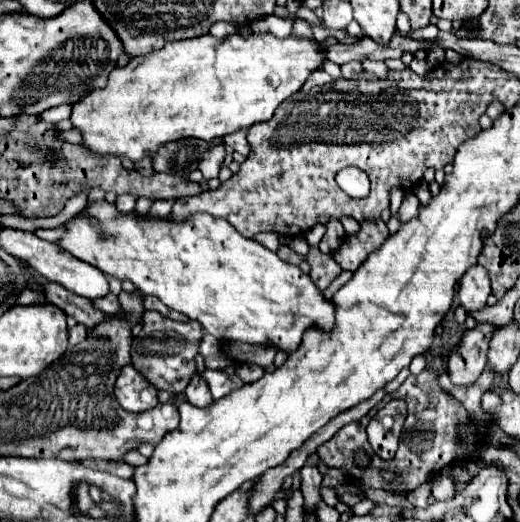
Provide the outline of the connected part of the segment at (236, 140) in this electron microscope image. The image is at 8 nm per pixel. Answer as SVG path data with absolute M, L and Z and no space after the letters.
M235 131L233 135L225 135L225 143L227 145L231 145L237 153L241 153L241 155L249 155L249 151L251 151L251 147L249 147L249 143L247 143L247 139L245 139L245 135L247 135L247 131Z

